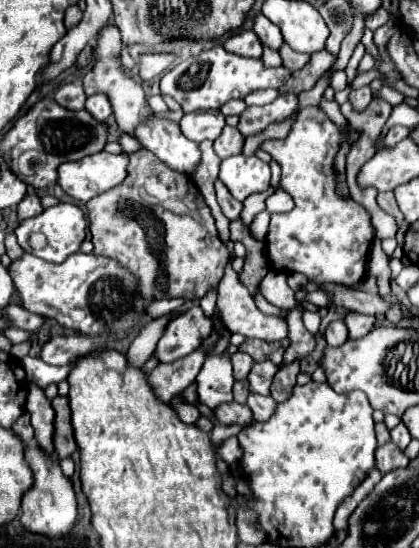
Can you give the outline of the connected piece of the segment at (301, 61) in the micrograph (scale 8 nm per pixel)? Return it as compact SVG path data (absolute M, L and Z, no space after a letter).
M286 43L280 49L280 57L282 57L282 67L286 67L290 73L302 69L310 59L310 55L306 55L306 53L294 53Z

